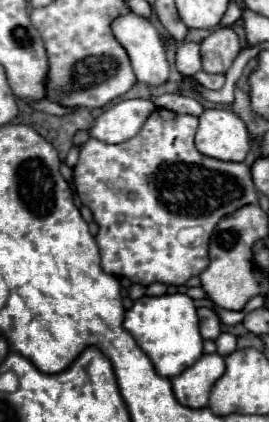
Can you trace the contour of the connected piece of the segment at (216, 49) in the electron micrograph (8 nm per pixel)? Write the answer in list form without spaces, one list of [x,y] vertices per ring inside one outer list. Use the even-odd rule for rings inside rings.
[[[218,28],[200,42],[202,70],[208,74],[226,74],[240,52],[238,36],[232,28]]]

